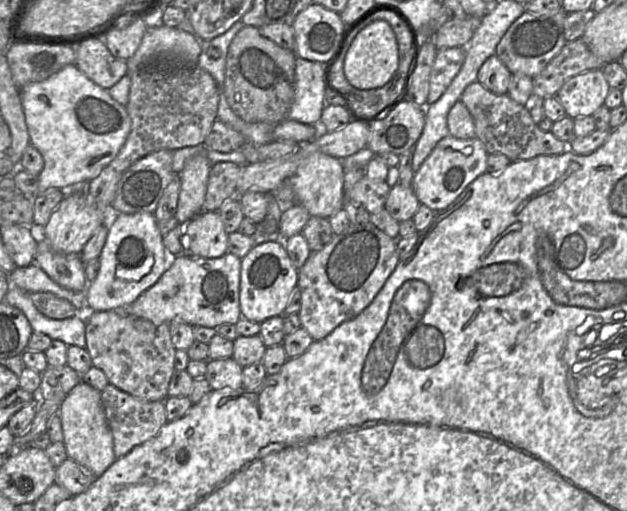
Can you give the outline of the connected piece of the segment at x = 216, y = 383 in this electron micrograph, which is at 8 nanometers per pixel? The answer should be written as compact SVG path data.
M231 357L207 361L205 379L212 391L243 388L243 368Z

